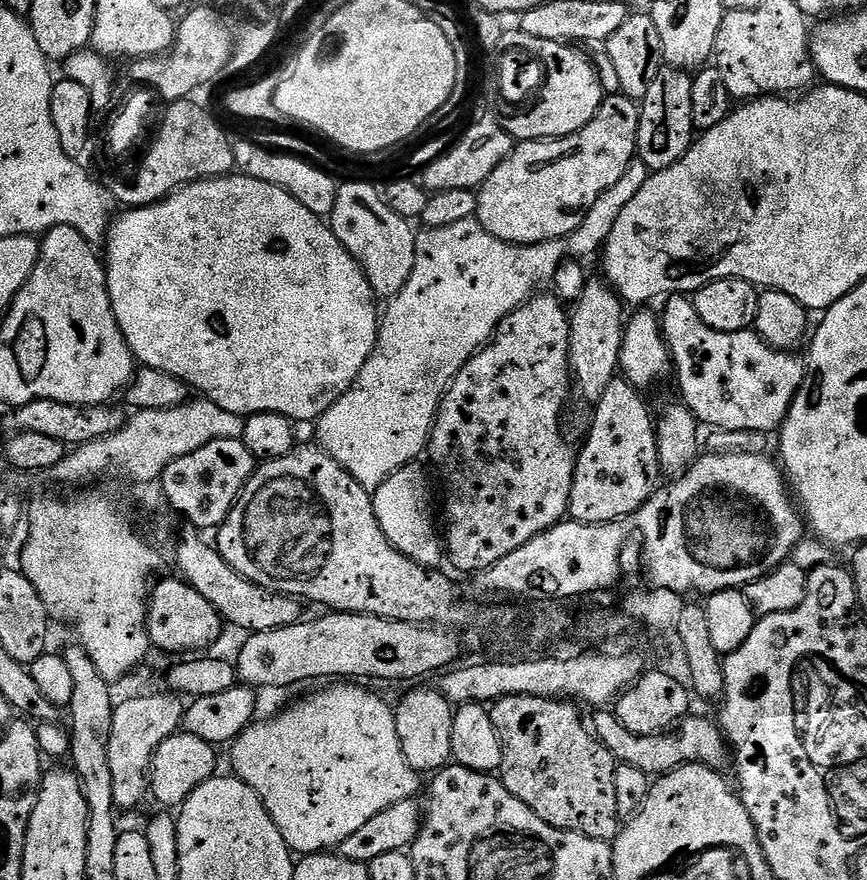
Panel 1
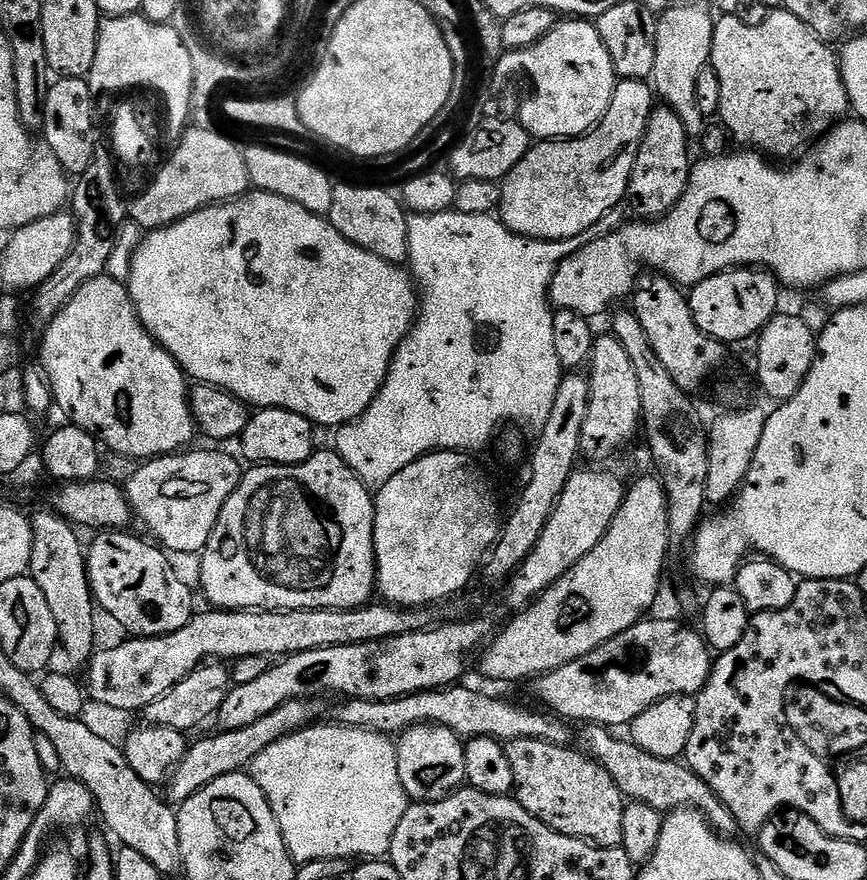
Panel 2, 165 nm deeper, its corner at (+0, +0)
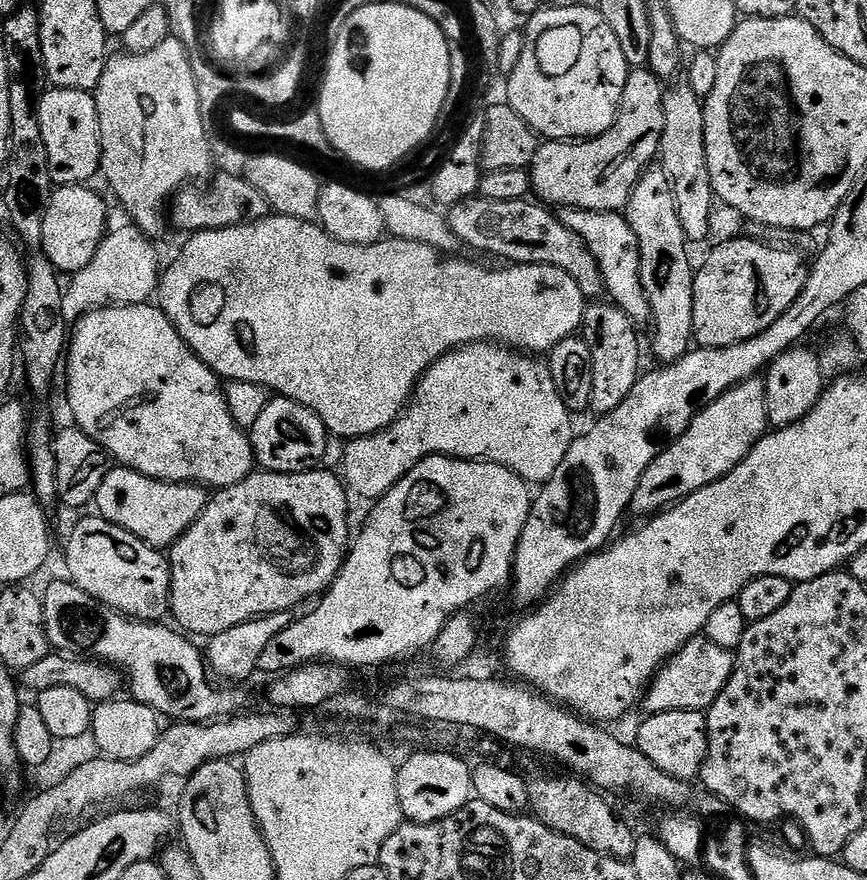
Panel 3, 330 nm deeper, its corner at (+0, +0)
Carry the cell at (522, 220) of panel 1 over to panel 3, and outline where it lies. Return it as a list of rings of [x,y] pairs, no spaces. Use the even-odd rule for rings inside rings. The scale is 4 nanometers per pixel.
[[[651,68],[631,69],[622,94],[620,114],[610,130],[590,140],[549,140],[537,147],[530,165],[535,199],[557,209],[623,210],[628,205],[634,186],[657,159],[662,130],[666,130],[665,95],[665,85]]]

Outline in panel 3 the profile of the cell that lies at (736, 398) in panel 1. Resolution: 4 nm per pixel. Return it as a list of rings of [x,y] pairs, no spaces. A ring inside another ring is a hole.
[[[562,208],[558,215],[560,221],[594,254],[598,262],[598,270],[602,270],[605,293],[611,303],[618,305],[637,326],[644,326],[652,319],[650,302],[640,285],[640,251],[638,250],[638,234],[630,230],[630,222],[620,212],[599,212],[598,210],[582,210],[581,208]]]

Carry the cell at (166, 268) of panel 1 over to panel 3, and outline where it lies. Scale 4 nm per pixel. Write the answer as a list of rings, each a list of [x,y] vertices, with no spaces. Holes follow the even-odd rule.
[[[269,214],[261,220],[249,220],[246,224],[235,224],[229,228],[198,232],[189,240],[192,241],[181,250],[180,257],[169,268],[167,265],[163,269],[159,280],[158,307],[168,315],[190,350],[194,350],[194,354],[225,381],[256,383],[268,388],[276,396],[285,396],[314,410],[314,414],[318,414],[318,418],[322,418],[328,427],[329,433],[333,437],[341,436],[344,442],[386,430],[404,415],[404,409],[416,391],[416,383],[447,352],[463,348],[466,344],[499,342],[521,354],[548,354],[554,346],[558,346],[558,342],[577,335],[584,322],[586,301],[582,290],[578,290],[578,282],[574,282],[566,270],[558,270],[554,266],[512,264],[500,266],[504,268],[483,268],[468,260],[455,260],[457,257],[452,254],[443,256],[422,242],[395,238],[385,238],[377,244],[347,244],[338,242],[319,223],[279,214]]]

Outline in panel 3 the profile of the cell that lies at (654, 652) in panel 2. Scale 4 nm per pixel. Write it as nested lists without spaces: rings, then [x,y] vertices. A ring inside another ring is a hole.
[[[702,634],[686,642],[667,664],[652,677],[643,697],[642,708],[648,714],[662,714],[682,710],[683,712],[704,712],[722,694],[732,673],[733,653],[714,646]]]

